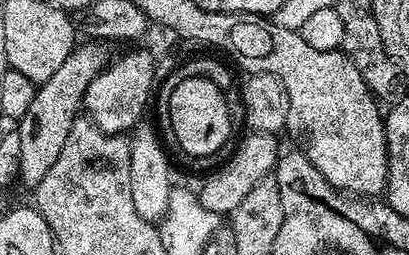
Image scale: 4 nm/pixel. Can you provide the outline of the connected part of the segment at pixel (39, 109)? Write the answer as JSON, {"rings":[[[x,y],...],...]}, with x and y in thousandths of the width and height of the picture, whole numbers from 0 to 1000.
{"rings":[[[232,161],[191,173],[139,282],[120,302],[120,318],[88,345],[68,439],[42,475],[51,557],[46,702],[51,718],[71,725],[68,737],[81,741],[95,725],[149,608],[149,588],[166,573],[188,443],[200,424],[203,373],[225,329],[227,302],[237,302],[267,243],[267,220],[249,184],[249,173]]]}

